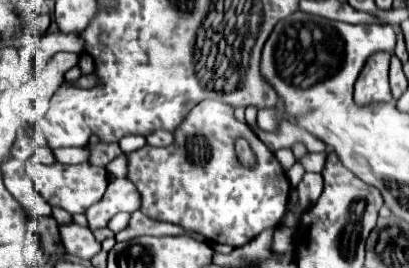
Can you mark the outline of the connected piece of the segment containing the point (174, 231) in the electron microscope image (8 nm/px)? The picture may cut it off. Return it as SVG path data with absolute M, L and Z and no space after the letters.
M135 211L131 213L129 225L123 231L119 231L115 237L117 241L129 241L141 235L187 235L187 231L181 229L179 225L155 221L155 219L145 217L141 211Z

